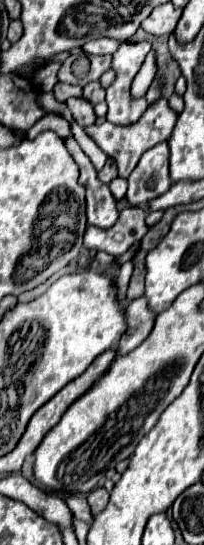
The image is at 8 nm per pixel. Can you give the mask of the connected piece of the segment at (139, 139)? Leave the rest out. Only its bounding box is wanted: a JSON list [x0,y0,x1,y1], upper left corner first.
[86,97,178,179]

